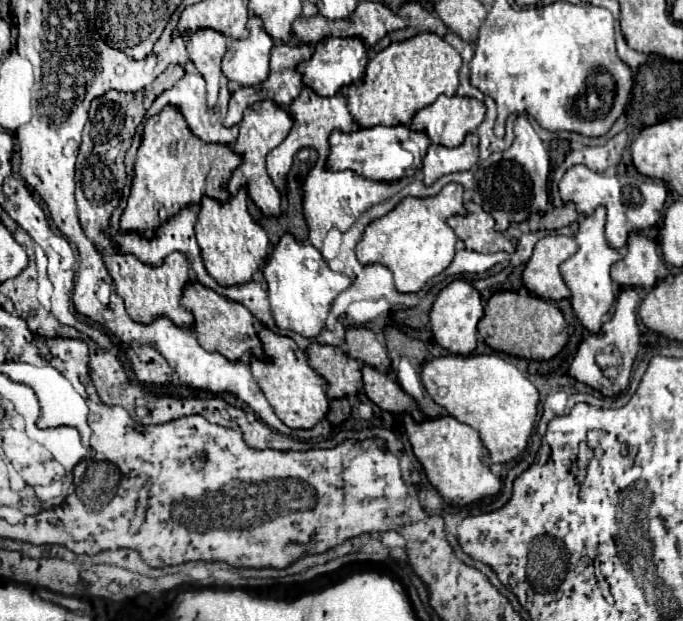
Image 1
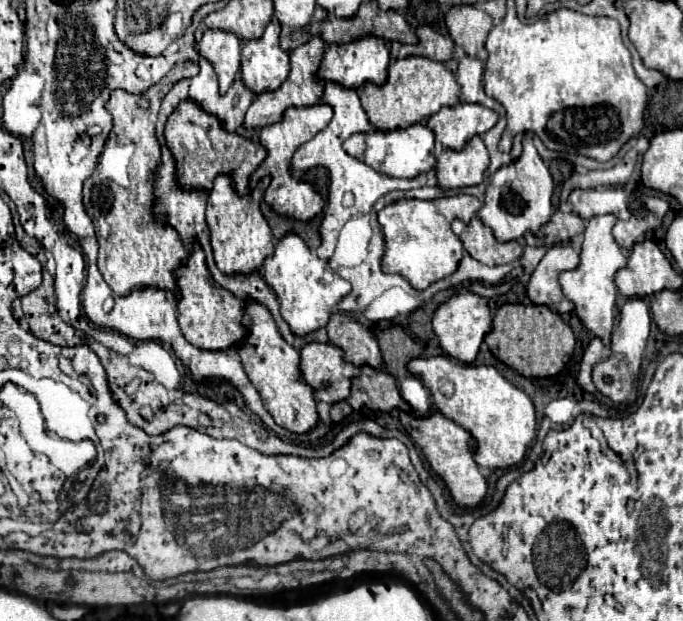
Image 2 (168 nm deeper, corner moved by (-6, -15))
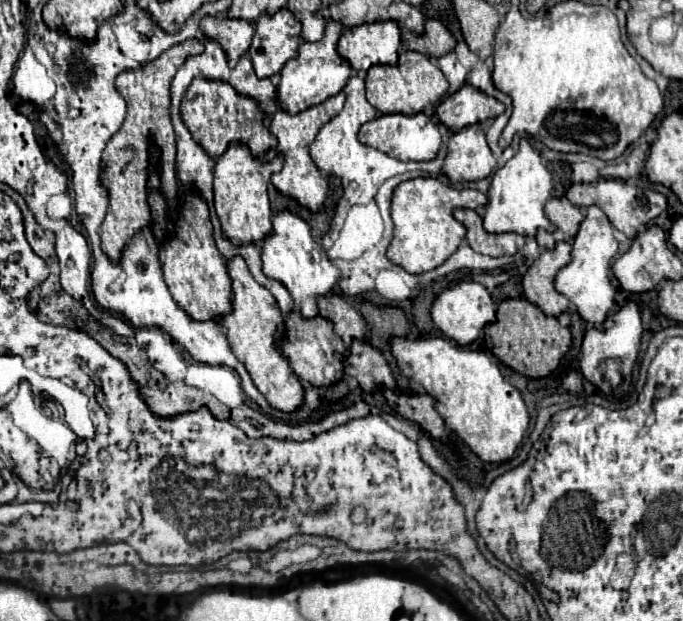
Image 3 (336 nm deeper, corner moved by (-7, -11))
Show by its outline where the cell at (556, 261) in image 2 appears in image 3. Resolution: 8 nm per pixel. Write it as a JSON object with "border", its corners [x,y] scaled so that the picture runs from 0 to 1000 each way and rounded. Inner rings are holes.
{"border":[[[817,388],[814,398],[796,404],[767,443],[764,452],[767,478],[776,488],[788,491],[799,507],[817,510],[826,501],[832,501],[835,485],[811,465],[811,446],[835,420],[837,420],[837,395],[835,391],[826,395],[826,388]]]}

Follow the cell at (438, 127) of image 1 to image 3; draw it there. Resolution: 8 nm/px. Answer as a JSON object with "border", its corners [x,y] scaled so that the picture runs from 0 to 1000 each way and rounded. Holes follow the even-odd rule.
{"border":[[[679,137],[638,172],[641,198],[653,201],[662,214],[671,214],[694,198],[709,198],[735,182],[738,169],[732,163],[706,153],[706,147],[694,147],[688,137]]]}

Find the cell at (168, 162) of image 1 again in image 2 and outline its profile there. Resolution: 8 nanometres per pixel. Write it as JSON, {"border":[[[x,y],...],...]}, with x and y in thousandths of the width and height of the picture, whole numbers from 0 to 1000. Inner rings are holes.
{"border":[[[280,159],[265,163],[250,182],[242,201],[242,224],[259,259],[262,295],[274,304],[306,308],[312,298],[312,288],[321,279],[335,279],[341,285],[347,311],[356,314],[365,298],[365,282],[382,266],[382,259],[391,250],[382,230],[359,224],[347,214],[335,214],[315,185],[303,182]]]}

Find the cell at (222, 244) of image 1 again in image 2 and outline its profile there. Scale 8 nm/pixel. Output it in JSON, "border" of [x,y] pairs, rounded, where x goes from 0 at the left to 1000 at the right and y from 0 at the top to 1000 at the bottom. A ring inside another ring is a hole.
{"border":[[[318,282],[306,311],[303,359],[309,372],[309,398],[315,424],[327,440],[367,440],[376,436],[385,420],[400,411],[400,378],[382,343],[385,311],[347,314],[338,282]]]}

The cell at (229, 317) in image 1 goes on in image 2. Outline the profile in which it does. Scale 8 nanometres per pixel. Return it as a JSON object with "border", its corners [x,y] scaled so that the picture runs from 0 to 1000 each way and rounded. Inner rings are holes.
{"border":[[[283,391],[277,414],[256,433],[256,446],[259,446],[259,465],[262,465],[259,517],[271,546],[277,546],[277,552],[303,565],[321,565],[321,562],[327,565],[327,562],[344,559],[350,546],[362,539],[359,527],[353,523],[356,485],[347,481],[338,469],[327,465],[309,446],[300,424],[300,407],[291,391]]]}

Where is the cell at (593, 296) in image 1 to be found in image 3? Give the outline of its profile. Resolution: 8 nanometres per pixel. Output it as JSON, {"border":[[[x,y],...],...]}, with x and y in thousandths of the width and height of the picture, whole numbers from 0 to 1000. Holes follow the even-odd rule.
{"border":[[[864,333],[840,385],[837,420],[814,443],[814,469],[832,478],[832,485],[843,491],[849,510],[864,523],[870,523],[873,530],[884,527],[890,501],[899,491],[902,469],[893,456],[893,430],[902,414],[905,414],[905,391],[899,385],[899,369],[890,349],[878,333]]]}

